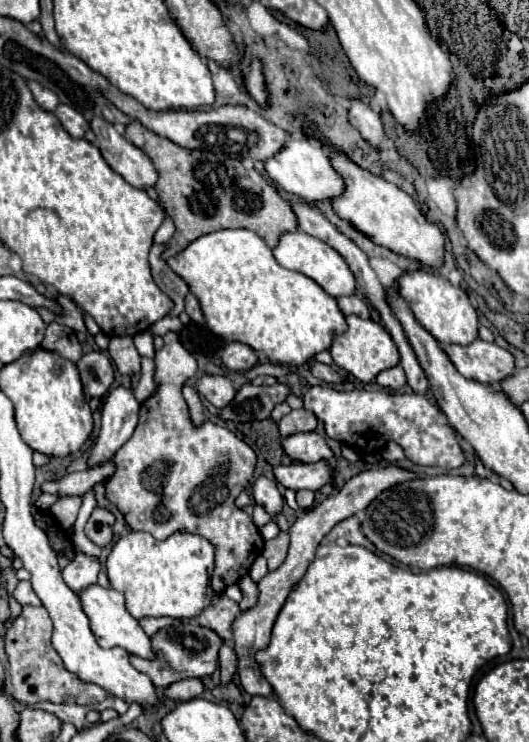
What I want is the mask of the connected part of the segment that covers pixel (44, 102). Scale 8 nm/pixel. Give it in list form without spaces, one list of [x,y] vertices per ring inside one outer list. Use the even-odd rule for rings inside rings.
[[[27,81],[27,85],[29,85],[29,89],[31,89],[31,93],[33,93],[35,101],[37,101],[37,105],[41,105],[41,109],[53,111],[53,109],[57,107],[59,99],[57,99],[57,95],[55,95],[51,89],[43,87],[43,85],[37,83],[37,81]]]

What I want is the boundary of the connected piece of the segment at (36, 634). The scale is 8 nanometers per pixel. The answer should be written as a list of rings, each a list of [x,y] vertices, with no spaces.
[[[25,605],[23,613],[11,623],[5,635],[5,651],[9,655],[9,681],[7,693],[25,705],[33,705],[37,701],[57,701],[57,703],[77,703],[77,705],[93,705],[101,703],[109,697],[105,689],[95,683],[85,683],[79,677],[69,673],[59,657],[59,653],[51,645],[51,619],[47,609]]]

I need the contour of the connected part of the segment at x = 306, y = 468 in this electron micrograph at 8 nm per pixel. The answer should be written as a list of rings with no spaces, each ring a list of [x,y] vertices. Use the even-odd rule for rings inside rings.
[[[323,461],[311,465],[303,465],[303,463],[279,465],[273,469],[273,473],[277,473],[279,485],[293,491],[301,491],[301,489],[319,491],[325,483],[333,479],[333,467]]]

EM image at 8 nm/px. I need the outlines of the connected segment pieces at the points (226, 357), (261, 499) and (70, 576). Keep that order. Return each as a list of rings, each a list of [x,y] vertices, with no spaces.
[[[227,343],[221,355],[221,361],[227,369],[247,371],[255,365],[257,357],[255,357],[255,351],[243,343]]]
[[[259,477],[253,485],[253,499],[257,505],[261,505],[271,517],[277,517],[283,513],[285,499],[281,491],[277,489],[275,481],[269,481],[267,477]]]
[[[75,555],[75,559],[63,569],[63,581],[75,591],[81,593],[81,589],[87,589],[89,585],[97,583],[99,573],[99,561],[91,559],[87,555]]]

